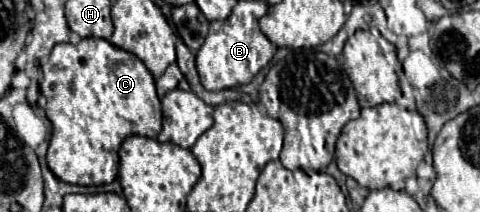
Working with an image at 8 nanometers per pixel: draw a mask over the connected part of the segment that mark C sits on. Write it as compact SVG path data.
M83 38L77 44L57 44L51 50L49 64L42 66L42 73L41 94L47 98L45 114L51 120L47 166L59 180L79 186L113 182L119 172L117 150L121 142L133 134L147 138L159 136L163 114L155 92L155 80L135 54L125 52L103 38Z

